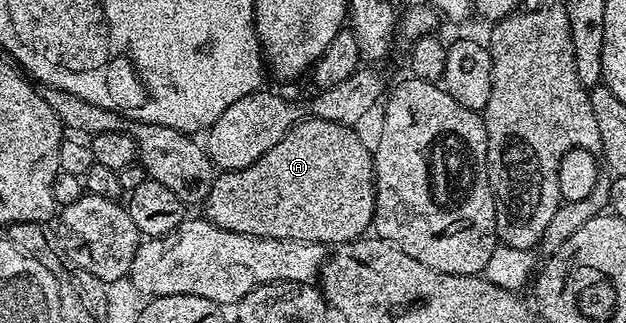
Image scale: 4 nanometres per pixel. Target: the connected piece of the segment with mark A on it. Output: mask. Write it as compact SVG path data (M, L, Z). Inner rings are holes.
M308 118L297 122L283 138L267 150L258 161L251 163L246 169L235 169L233 171L222 171L214 179L209 197L203 205L204 215L215 226L223 230L231 230L248 236L266 236L276 240L302 240L303 242L315 242L326 246L346 244L349 240L360 240L370 231L373 222L373 211L375 210L375 182L373 181L373 152L361 141L361 136L352 127L341 125L339 122L331 122Z

